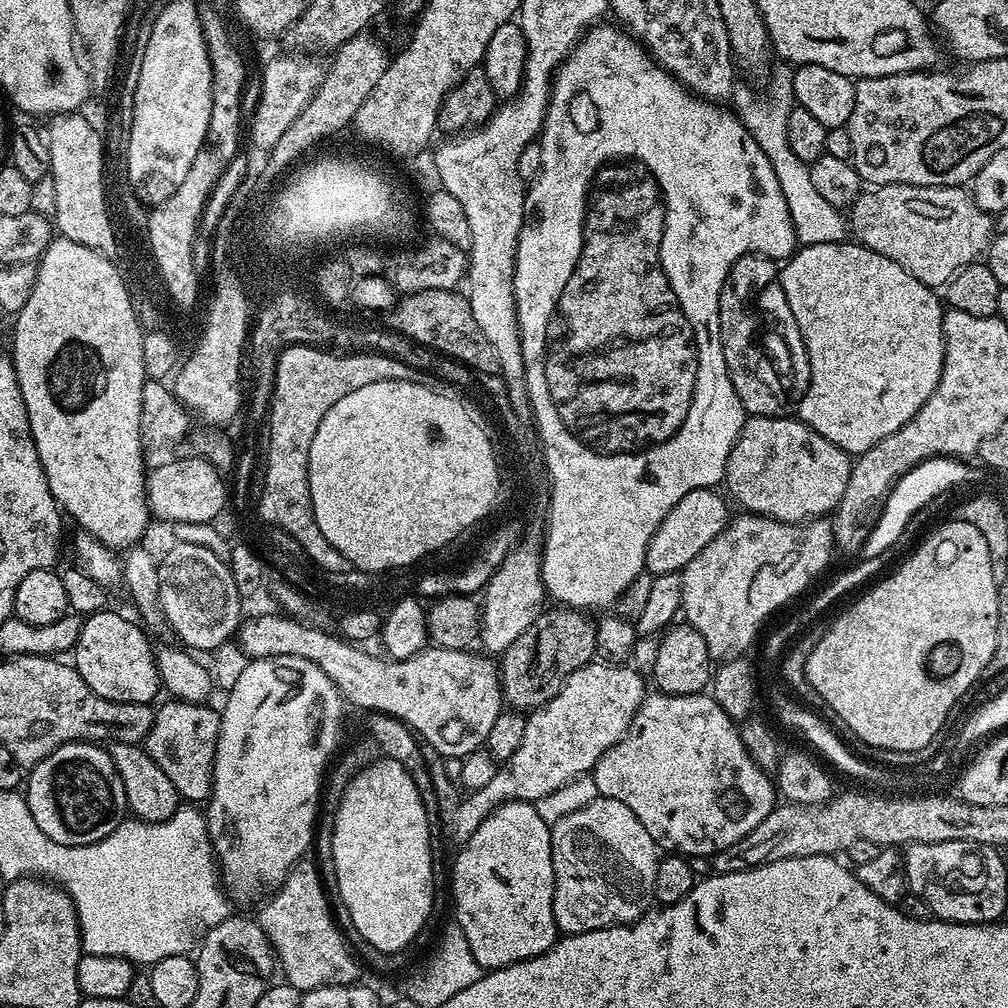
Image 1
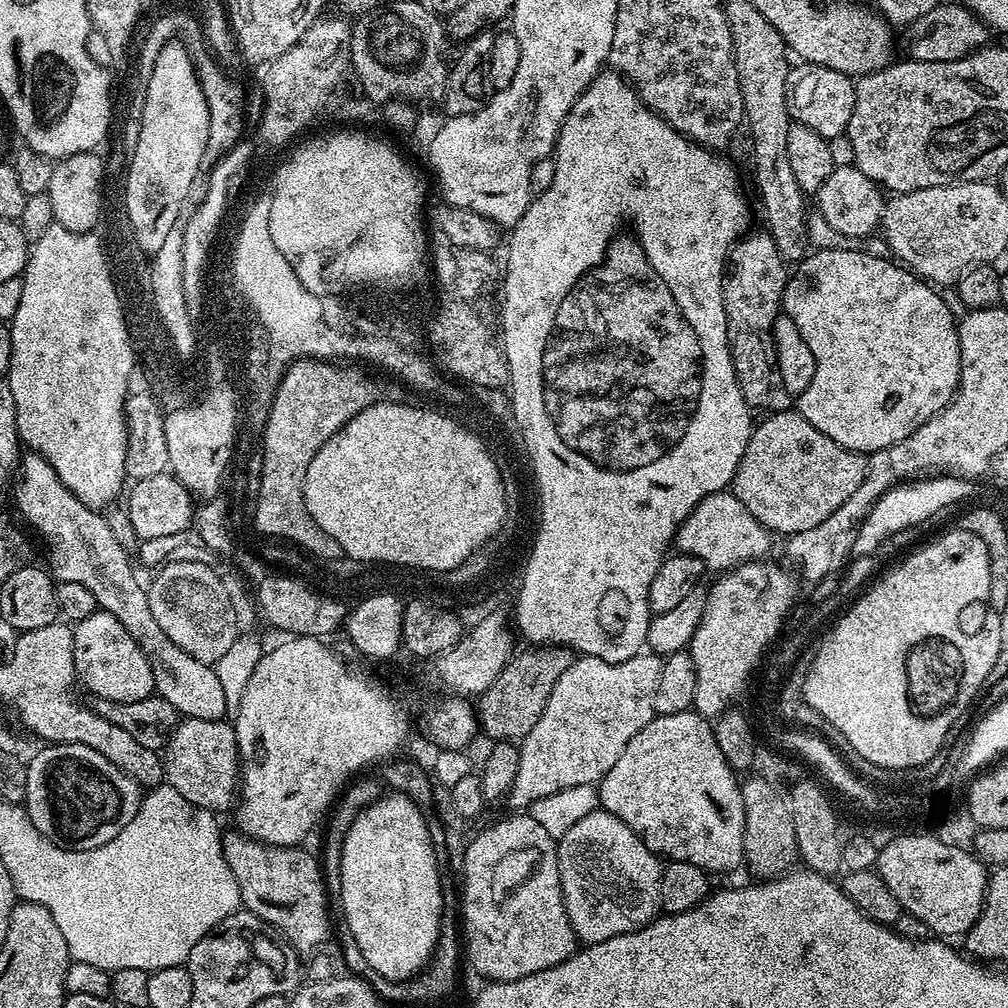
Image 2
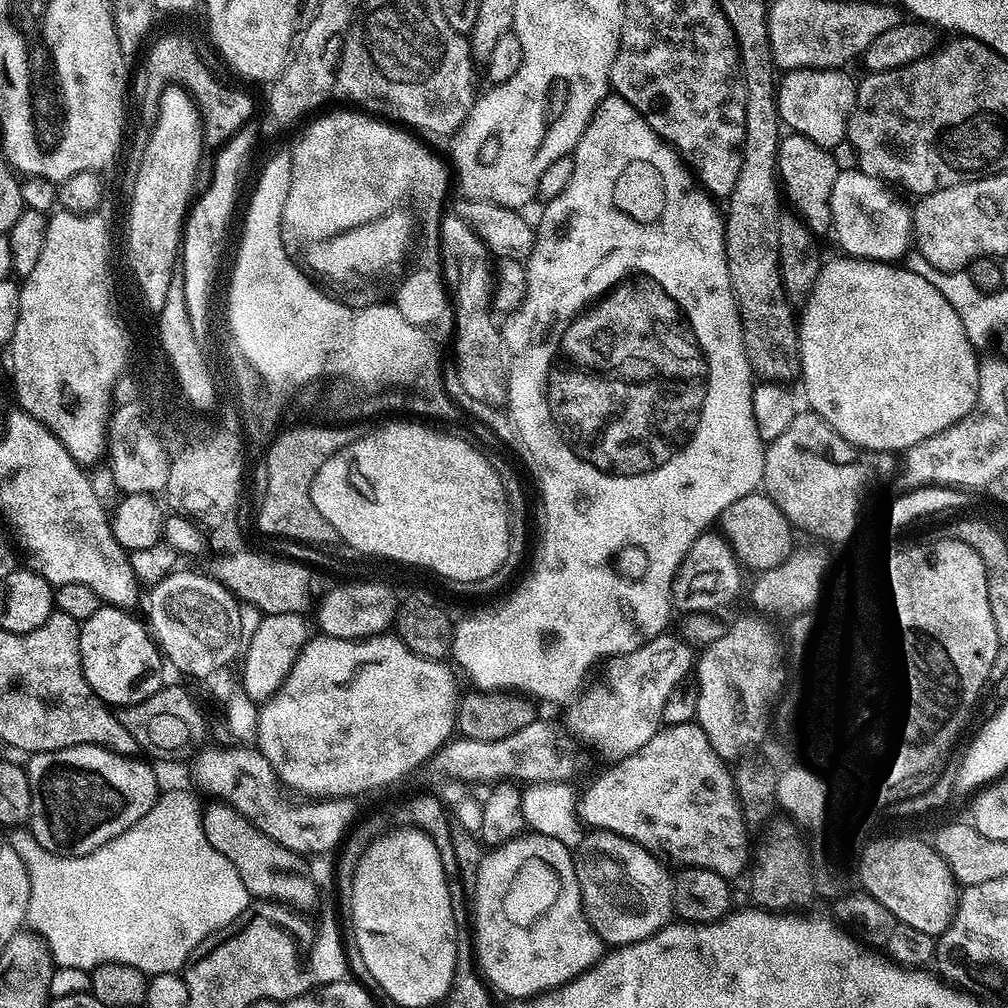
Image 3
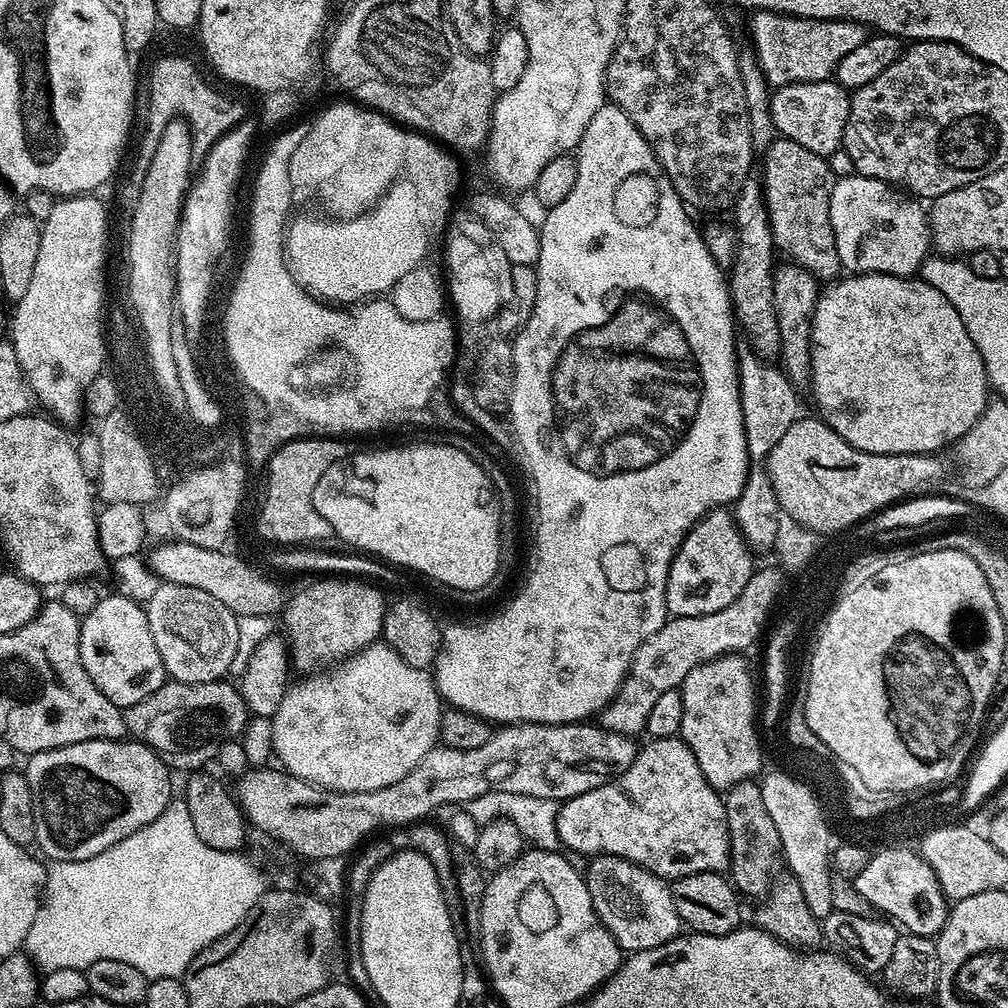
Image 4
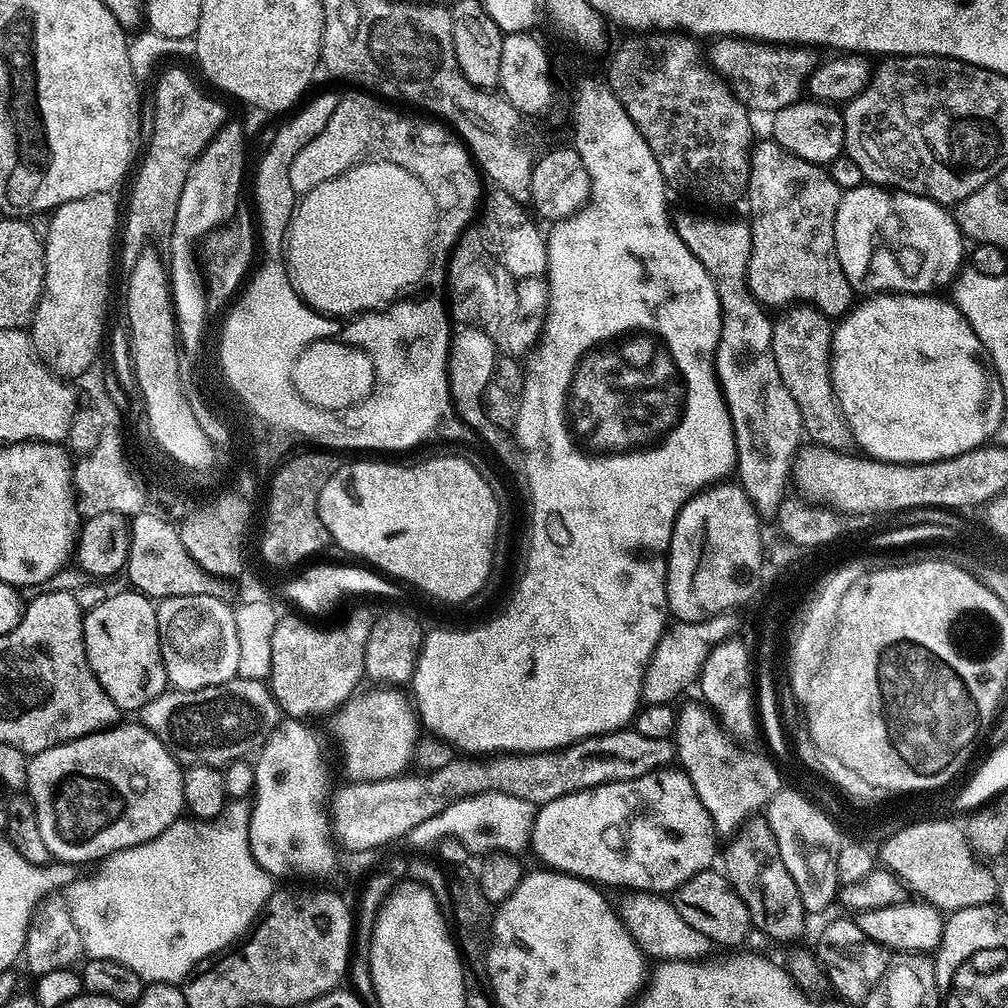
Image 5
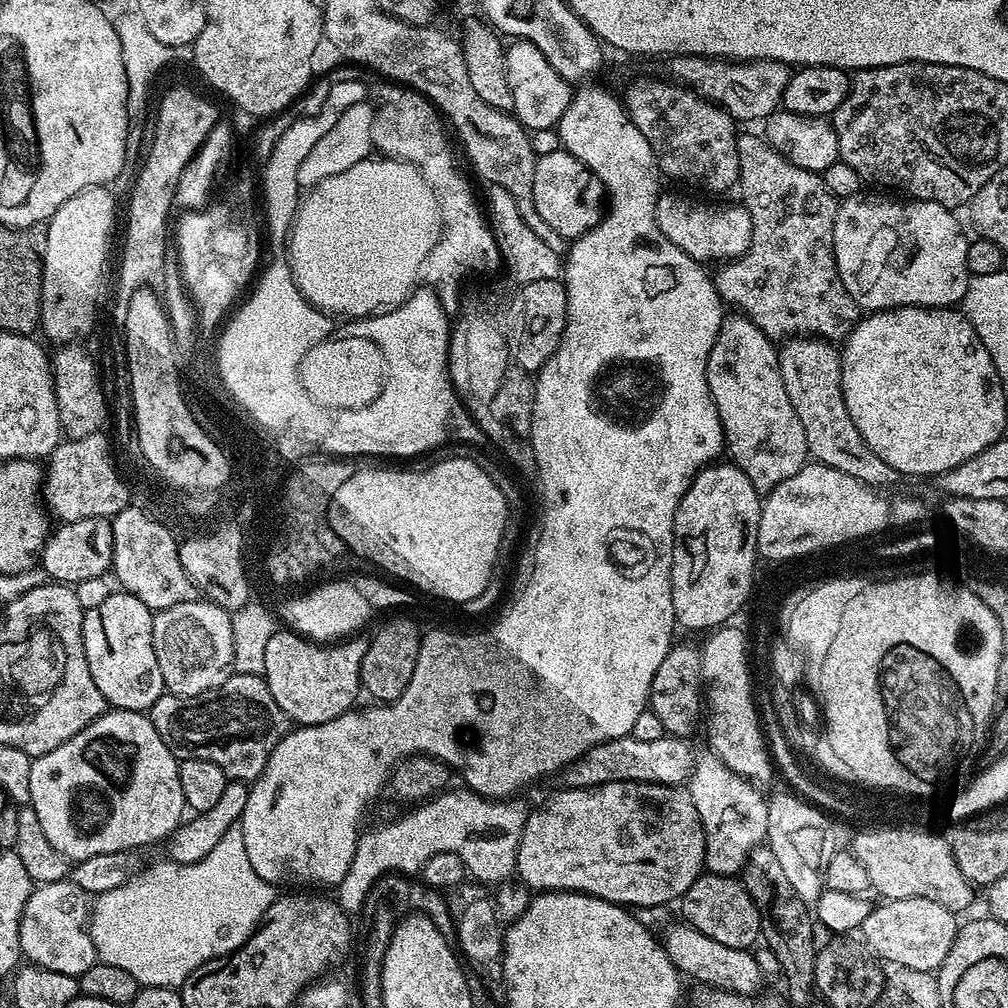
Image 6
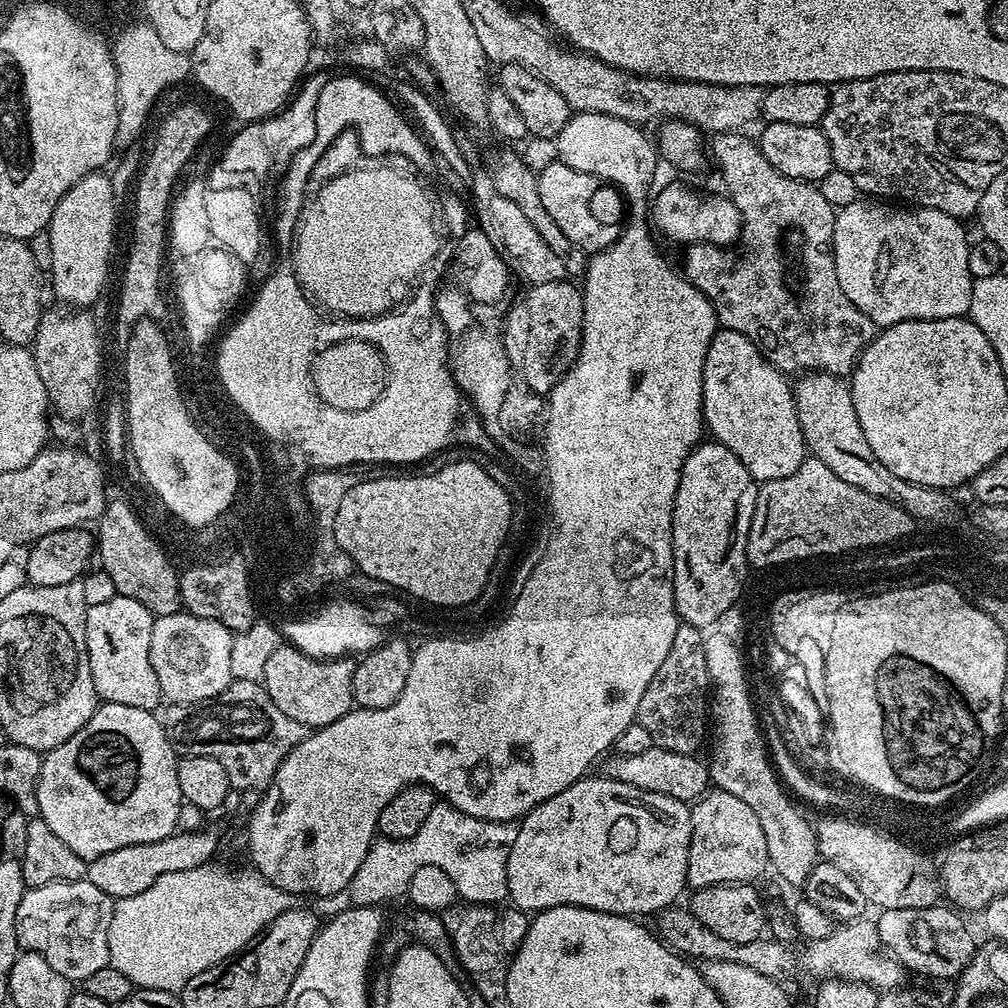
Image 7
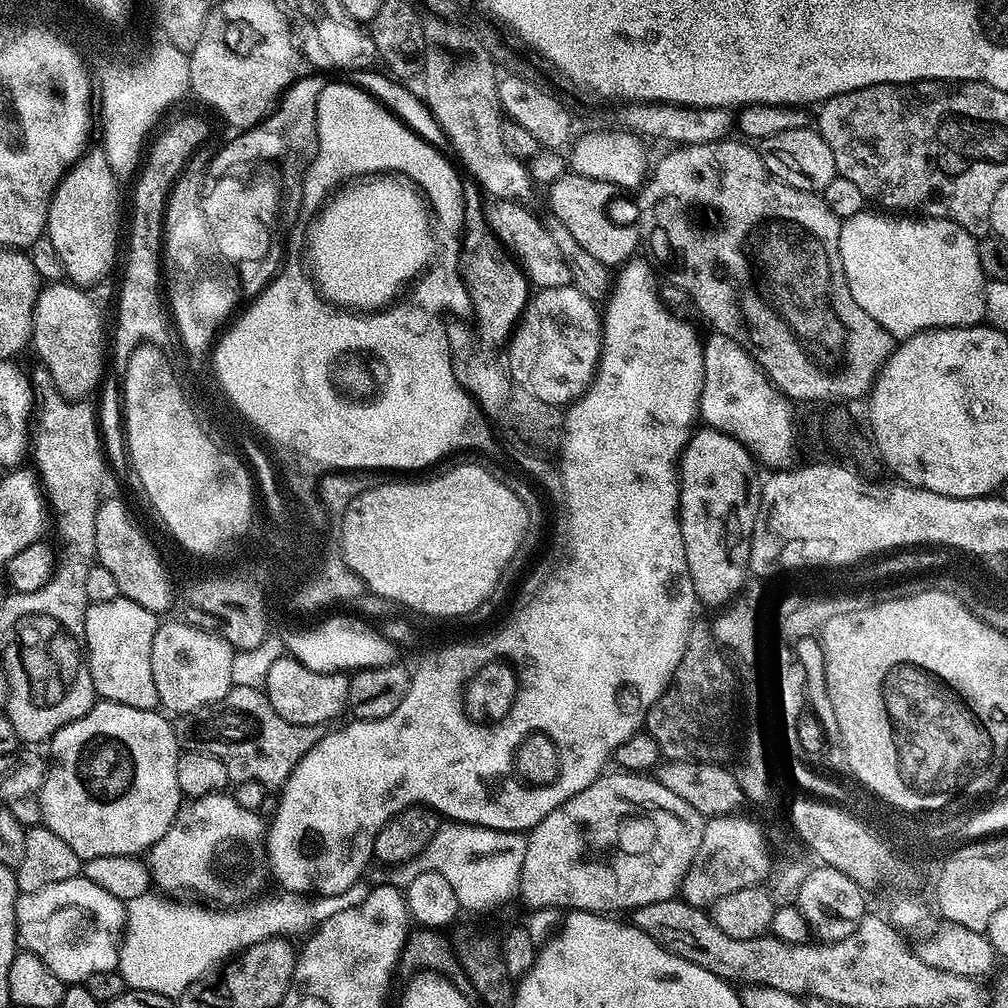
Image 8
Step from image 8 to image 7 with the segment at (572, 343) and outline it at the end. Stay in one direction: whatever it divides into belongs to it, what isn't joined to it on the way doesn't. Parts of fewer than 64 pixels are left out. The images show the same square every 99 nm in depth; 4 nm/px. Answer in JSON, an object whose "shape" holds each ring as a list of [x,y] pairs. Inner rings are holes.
{"shape":[[[563,279],[558,282],[531,285],[525,291],[528,293],[509,310],[508,321],[504,324],[504,332],[502,331],[504,349],[510,358],[513,373],[518,377],[519,383],[530,386],[530,390],[541,394],[551,392],[553,386],[571,368],[580,350],[581,326],[584,321],[583,295],[570,283],[572,282]]]}

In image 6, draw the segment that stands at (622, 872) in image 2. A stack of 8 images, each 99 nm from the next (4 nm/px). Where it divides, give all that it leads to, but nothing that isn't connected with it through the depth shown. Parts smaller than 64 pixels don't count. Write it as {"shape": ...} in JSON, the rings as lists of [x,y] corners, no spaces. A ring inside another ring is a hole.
{"shape":[[[686,922],[672,924],[662,935],[664,953],[676,967],[677,972],[697,980],[700,986],[722,992],[737,992],[740,996],[752,996],[760,988],[760,964],[747,948],[722,946],[722,942],[714,942],[714,938],[706,938],[698,929]]]}

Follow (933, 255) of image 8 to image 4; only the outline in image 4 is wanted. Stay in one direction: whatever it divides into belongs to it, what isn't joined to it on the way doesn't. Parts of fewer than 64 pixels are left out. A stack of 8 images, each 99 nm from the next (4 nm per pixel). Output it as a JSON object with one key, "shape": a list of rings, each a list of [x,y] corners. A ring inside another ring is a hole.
{"shape":[[[869,176],[839,177],[830,194],[830,222],[845,273],[877,272],[891,276],[915,277],[920,263],[933,247],[925,205],[919,199],[897,190],[885,180]]]}

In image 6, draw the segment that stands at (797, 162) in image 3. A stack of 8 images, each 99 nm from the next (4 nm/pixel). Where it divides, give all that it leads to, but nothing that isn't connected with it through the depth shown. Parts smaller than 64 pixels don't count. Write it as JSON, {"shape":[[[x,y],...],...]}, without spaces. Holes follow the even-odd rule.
{"shape":[[[741,131],[736,137],[736,145],[740,167],[738,193],[753,220],[753,240],[748,252],[716,268],[716,293],[729,309],[750,318],[750,322],[754,322],[754,326],[758,326],[762,334],[772,337],[773,341],[784,342],[801,334],[829,342],[843,341],[860,323],[862,310],[854,298],[850,298],[838,274],[834,254],[834,222],[838,207],[836,197],[830,194],[830,190],[826,190],[819,172],[794,166],[794,162],[782,158],[778,150],[771,148],[763,135],[756,133],[755,136],[752,132]]]}

